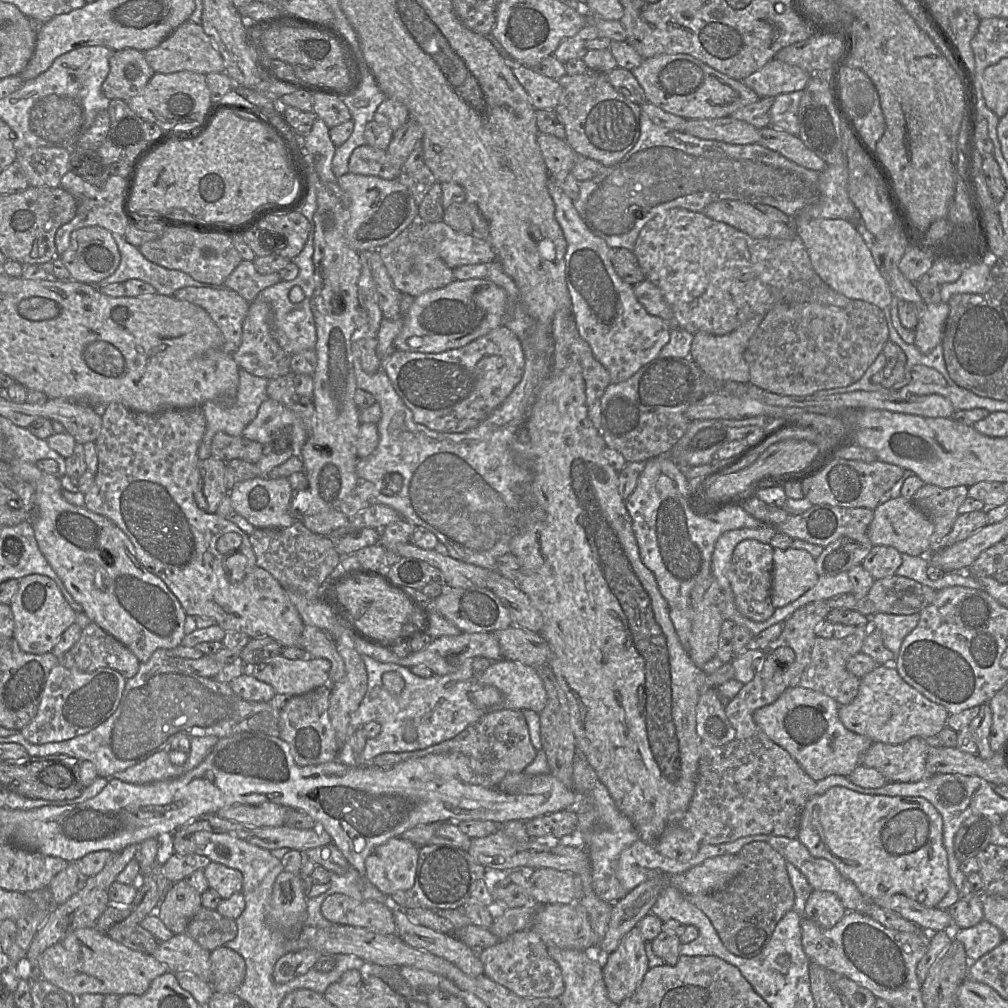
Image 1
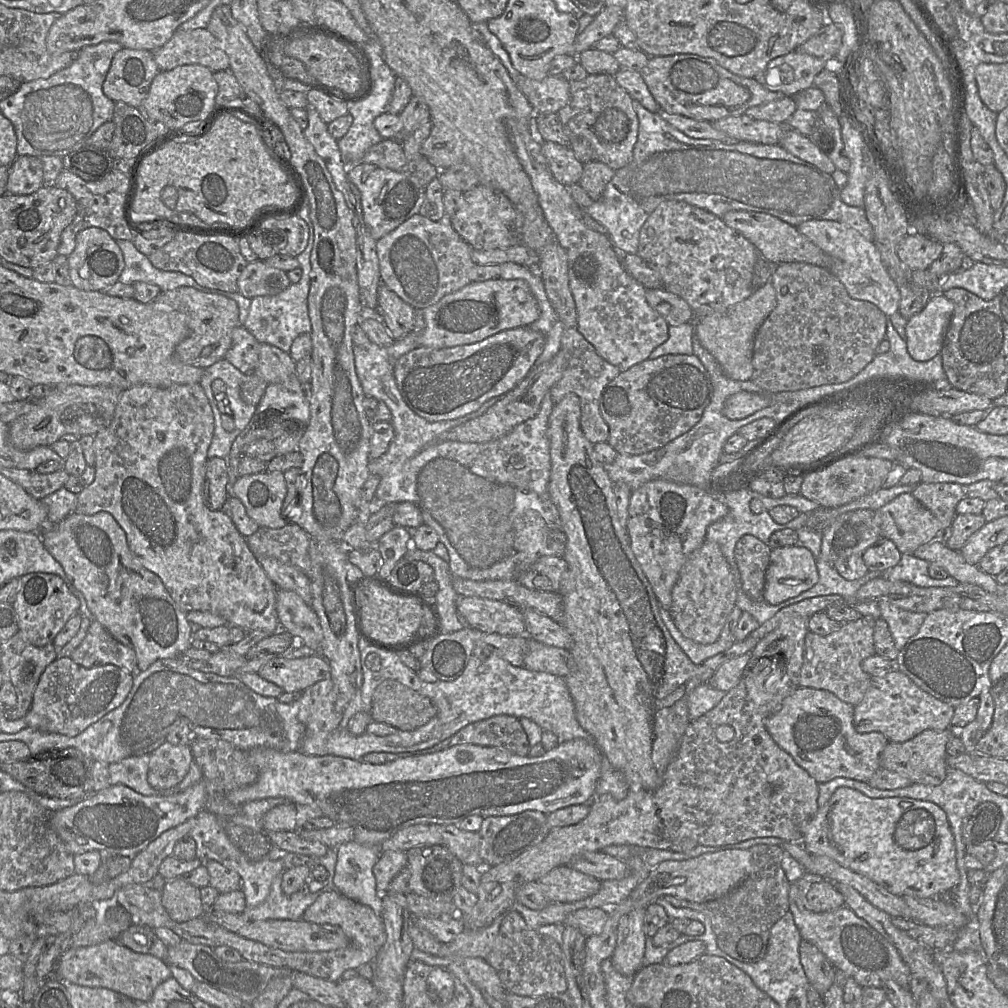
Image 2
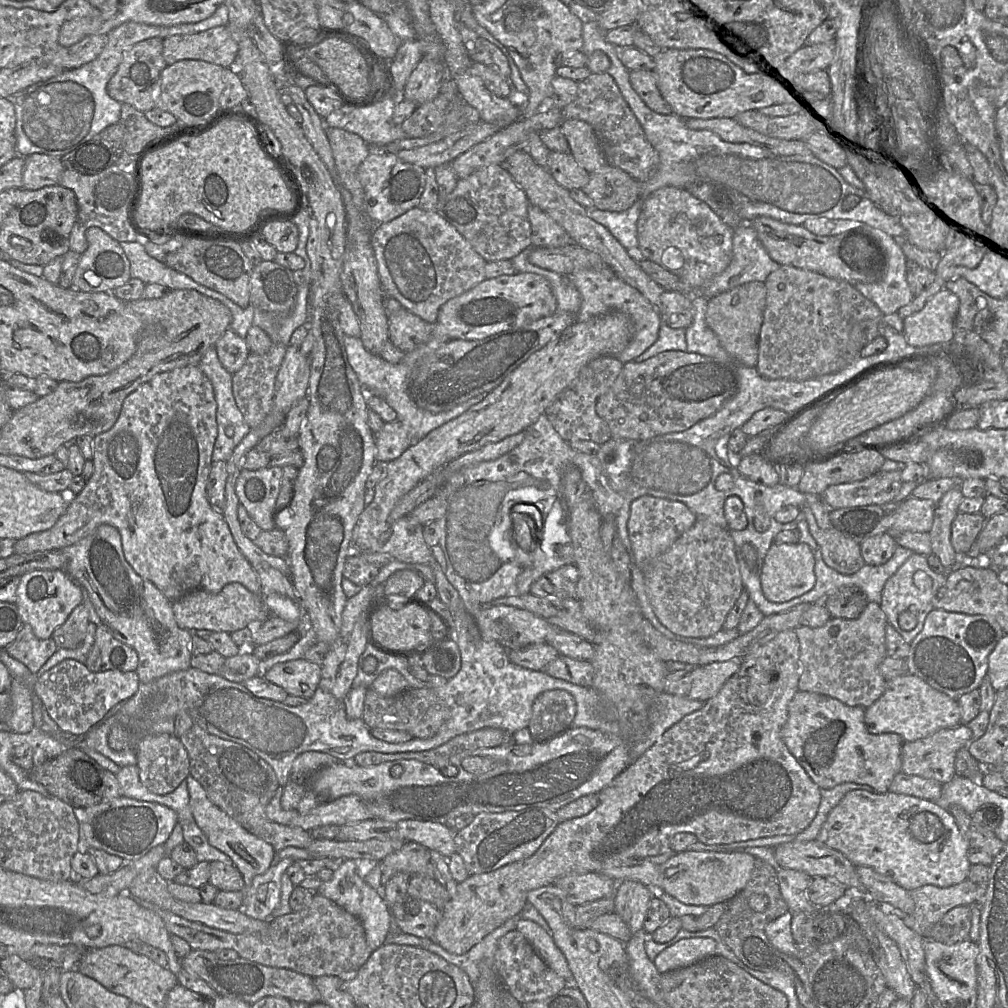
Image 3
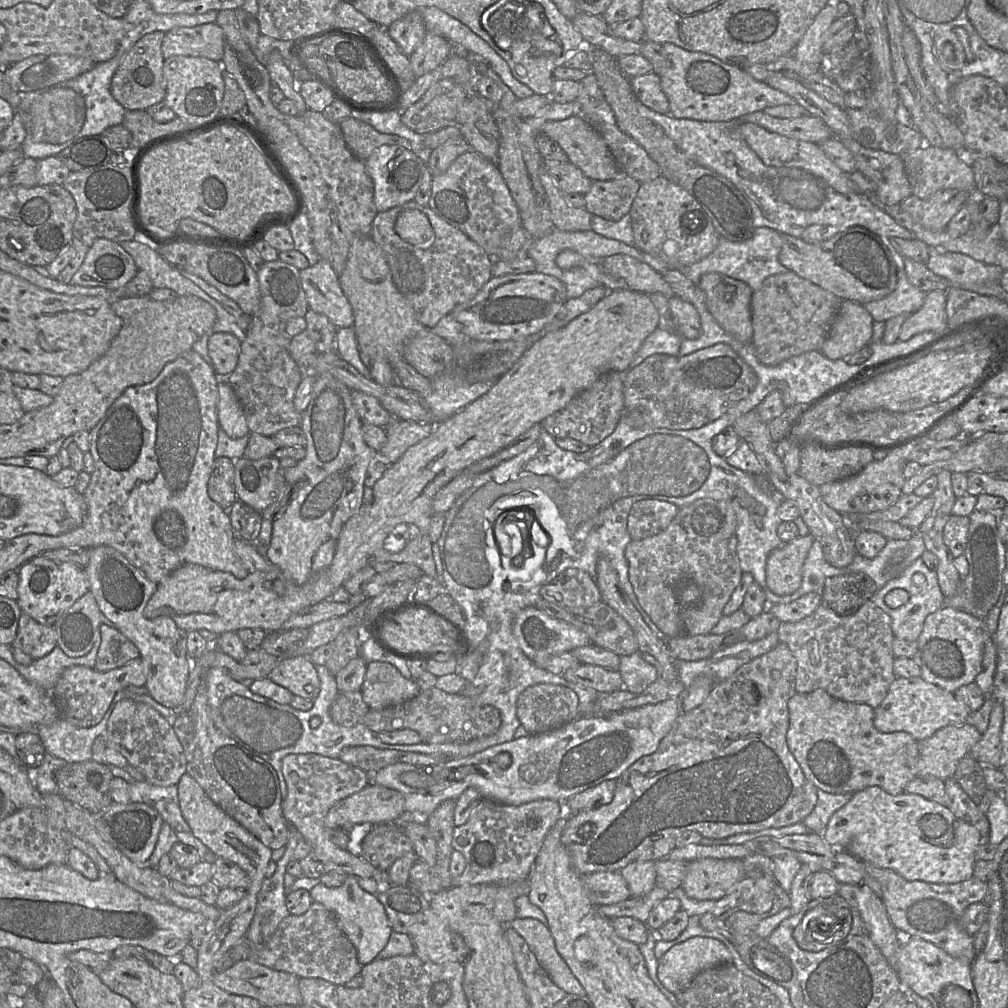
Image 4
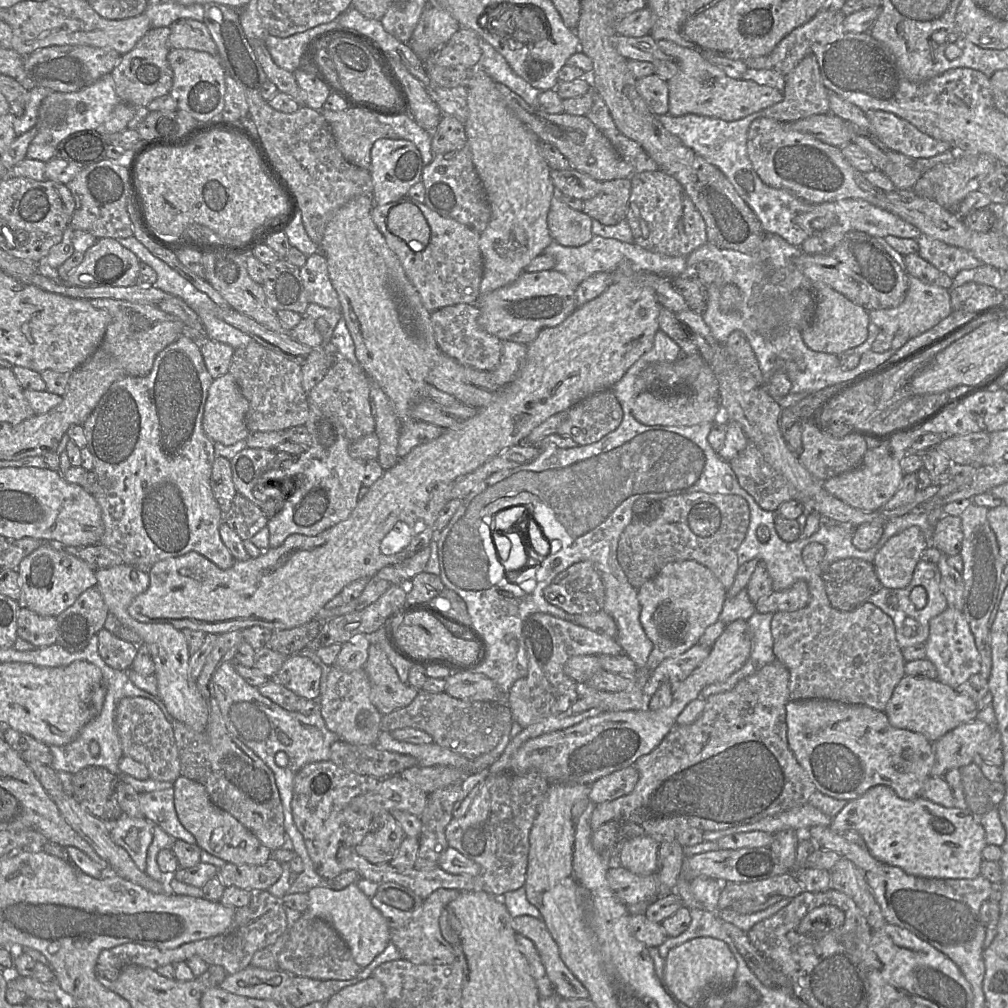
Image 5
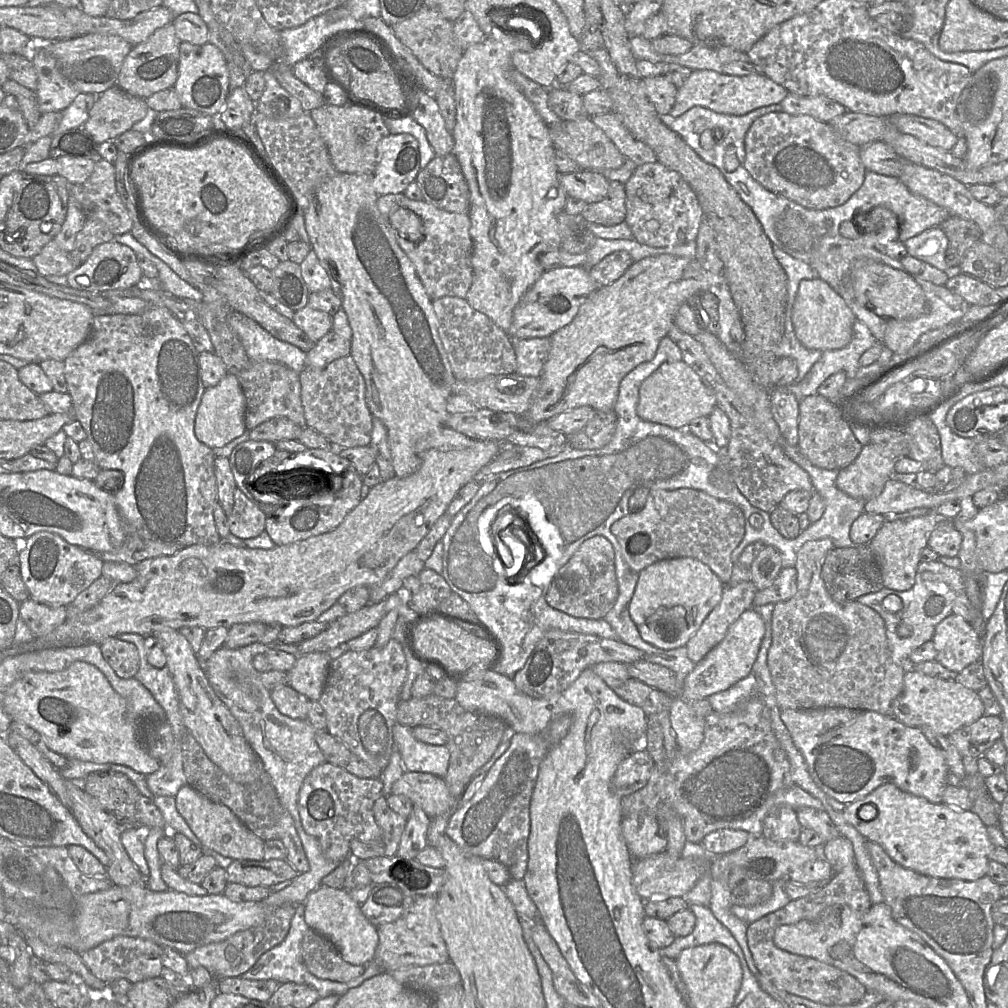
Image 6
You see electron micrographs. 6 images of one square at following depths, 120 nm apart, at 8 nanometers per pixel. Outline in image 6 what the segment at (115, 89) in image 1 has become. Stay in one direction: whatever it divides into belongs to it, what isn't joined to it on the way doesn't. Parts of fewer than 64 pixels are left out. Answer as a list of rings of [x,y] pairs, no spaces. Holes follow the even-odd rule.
[[[172,23],[157,29],[146,41],[132,47],[123,61],[116,85],[125,92],[143,99],[174,87],[178,78],[180,44]]]

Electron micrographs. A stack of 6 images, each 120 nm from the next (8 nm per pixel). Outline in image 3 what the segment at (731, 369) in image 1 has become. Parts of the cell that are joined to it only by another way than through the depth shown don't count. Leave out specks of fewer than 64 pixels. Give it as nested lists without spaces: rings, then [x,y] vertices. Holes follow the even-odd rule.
[[[749,282],[708,299],[706,323],[716,334],[726,352],[747,367],[756,367],[758,337],[766,305],[766,287],[763,282]]]

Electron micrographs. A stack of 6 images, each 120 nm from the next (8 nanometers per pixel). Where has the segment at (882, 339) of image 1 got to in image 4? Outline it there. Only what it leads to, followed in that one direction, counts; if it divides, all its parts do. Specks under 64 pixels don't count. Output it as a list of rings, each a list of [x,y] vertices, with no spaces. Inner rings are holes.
[[[792,271],[764,280],[751,299],[752,344],[758,360],[766,366],[810,351],[820,351],[842,300]]]

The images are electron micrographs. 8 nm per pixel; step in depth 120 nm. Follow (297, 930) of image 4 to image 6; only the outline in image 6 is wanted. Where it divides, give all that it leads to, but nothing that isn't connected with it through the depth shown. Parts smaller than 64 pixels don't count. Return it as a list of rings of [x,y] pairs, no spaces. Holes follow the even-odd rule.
[[[311,928],[302,939],[301,950],[307,969],[320,979],[348,982],[365,971],[365,966],[346,962],[328,938]]]

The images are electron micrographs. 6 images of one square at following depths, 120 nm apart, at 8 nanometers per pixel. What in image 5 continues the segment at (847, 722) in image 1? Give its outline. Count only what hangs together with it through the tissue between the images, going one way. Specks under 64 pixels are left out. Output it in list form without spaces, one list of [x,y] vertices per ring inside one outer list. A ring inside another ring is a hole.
[[[905,675],[895,687],[884,713],[891,726],[920,733],[930,742],[938,741],[961,724],[976,720],[977,703],[942,682]]]

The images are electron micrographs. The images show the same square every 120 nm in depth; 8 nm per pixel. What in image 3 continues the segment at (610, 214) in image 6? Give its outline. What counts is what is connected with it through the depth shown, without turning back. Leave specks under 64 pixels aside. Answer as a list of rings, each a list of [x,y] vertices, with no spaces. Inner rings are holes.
[[[606,165],[589,174],[589,182],[582,188],[592,202],[592,208],[622,212],[640,197],[640,183],[623,170]]]

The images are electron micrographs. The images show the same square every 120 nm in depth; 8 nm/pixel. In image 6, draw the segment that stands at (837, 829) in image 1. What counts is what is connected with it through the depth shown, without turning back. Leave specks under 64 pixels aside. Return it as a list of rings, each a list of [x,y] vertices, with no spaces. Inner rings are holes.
[[[886,783],[864,798],[847,804],[843,816],[867,841],[878,843],[893,861],[904,868],[926,876],[965,881],[976,881],[987,875],[988,856],[995,846],[990,841],[987,826],[971,810],[956,810],[942,802],[933,804],[902,791],[893,783]],[[867,804],[873,804],[878,812],[872,820],[863,820],[858,815],[860,807]]]

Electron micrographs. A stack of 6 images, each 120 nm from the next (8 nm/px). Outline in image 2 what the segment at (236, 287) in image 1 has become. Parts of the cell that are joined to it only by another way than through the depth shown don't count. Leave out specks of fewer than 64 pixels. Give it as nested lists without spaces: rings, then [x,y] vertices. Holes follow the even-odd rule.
[[[264,261],[250,262],[238,278],[238,291],[246,298],[274,296],[290,284],[287,272],[268,266]]]

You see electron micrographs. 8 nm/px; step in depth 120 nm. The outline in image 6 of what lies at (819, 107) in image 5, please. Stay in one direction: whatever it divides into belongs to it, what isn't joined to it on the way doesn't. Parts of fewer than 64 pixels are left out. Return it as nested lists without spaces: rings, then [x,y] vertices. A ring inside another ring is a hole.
[[[788,93],[779,105],[781,106],[780,112],[791,115],[809,115],[825,123],[847,111],[842,104],[824,95],[799,96]]]

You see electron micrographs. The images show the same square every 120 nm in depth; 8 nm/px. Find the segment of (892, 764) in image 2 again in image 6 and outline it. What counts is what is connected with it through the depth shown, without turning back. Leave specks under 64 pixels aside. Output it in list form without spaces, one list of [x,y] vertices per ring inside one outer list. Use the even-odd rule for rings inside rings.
[[[982,716],[977,721],[965,725],[948,736],[962,757],[979,758],[1002,737],[1001,716]]]

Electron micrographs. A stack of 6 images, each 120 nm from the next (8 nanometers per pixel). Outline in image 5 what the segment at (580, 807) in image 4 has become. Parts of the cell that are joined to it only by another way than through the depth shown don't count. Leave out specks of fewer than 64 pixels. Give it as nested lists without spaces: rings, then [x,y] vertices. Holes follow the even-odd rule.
[[[631,765],[594,782],[590,786],[589,797],[596,805],[613,801],[631,793],[638,779],[639,772]]]

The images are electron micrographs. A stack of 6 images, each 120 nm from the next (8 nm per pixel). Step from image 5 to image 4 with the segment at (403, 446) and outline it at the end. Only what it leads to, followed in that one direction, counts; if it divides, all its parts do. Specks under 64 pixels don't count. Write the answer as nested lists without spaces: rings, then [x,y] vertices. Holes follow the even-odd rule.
[[[394,419],[386,428],[387,441],[379,457],[387,465],[396,463],[408,448],[427,438],[436,424]]]

